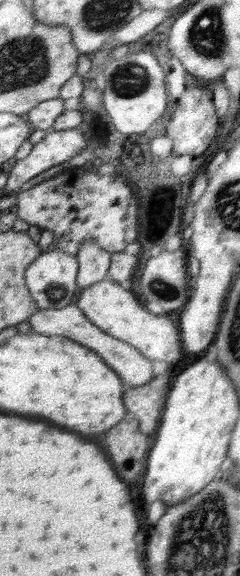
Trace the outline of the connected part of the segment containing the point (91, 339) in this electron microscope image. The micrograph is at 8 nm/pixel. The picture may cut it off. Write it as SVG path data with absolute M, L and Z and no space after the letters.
M68 305L66 307L66 309L61 310L38 310L32 318L28 318L25 323L26 328L38 334L64 336L74 340L74 342L82 343L84 347L99 354L104 362L119 374L126 388L144 386L146 382L150 382L154 378L152 359L146 358L131 344L100 330L100 327L97 327L91 319L84 315L78 306Z

